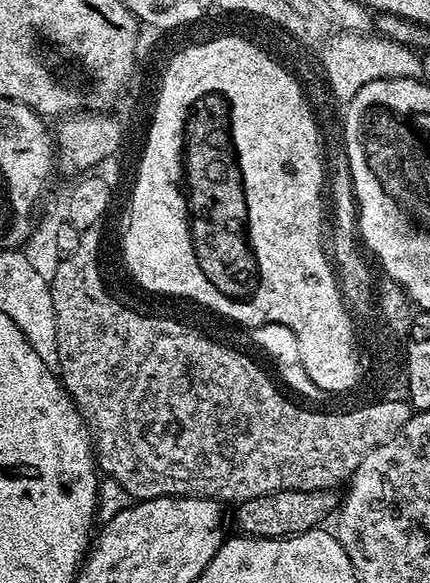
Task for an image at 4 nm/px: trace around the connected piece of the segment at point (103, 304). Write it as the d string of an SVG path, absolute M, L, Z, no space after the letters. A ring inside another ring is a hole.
M99 230L80 232L78 249L74 253L63 256L56 267L56 272L50 275L52 300L54 301L54 317L56 318L56 336L58 337L58 374L64 390L76 403L80 416L88 424L88 430L94 440L94 454L99 470L107 478L118 481L122 489L133 500L157 499L167 495L193 495L199 499L218 499L221 504L235 505L269 495L275 491L331 491L347 484L352 475L362 465L366 453L370 453L378 445L390 441L390 437L397 435L410 421L413 409L412 404L403 398L396 397L392 401L370 403L361 407L348 409L345 415L335 415L332 409L316 409L320 411L307 411L304 407L295 407L278 388L272 384L272 379L251 359L224 343L215 343L204 335L199 335L192 327L184 323L175 323L172 319L155 319L152 315L135 315L128 307L123 307L116 299L111 299L104 292L100 284L100 267L96 258L100 255Z

